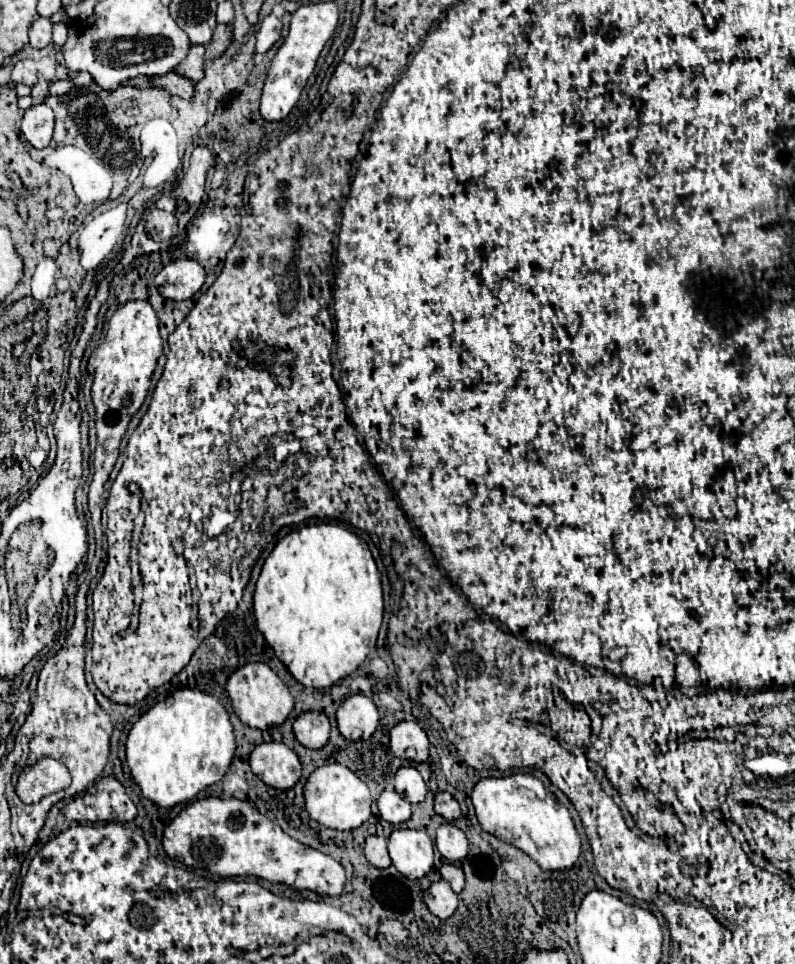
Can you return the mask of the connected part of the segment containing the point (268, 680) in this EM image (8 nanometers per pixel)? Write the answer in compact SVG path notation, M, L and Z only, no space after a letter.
M255 662L255 664L245 664L243 668L235 670L233 676L227 680L227 692L233 704L235 714L239 716L239 720L251 728L271 728L271 726L279 726L287 720L287 716L293 712L295 708L295 700L291 696L291 692L287 690L287 686L281 682L281 678L263 662Z

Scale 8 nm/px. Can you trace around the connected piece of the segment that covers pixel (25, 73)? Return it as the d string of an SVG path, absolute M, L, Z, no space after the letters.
M25 58L25 60L19 60L13 68L13 74L11 74L11 80L15 84L27 84L27 86L35 86L37 84L37 68L35 68L35 62L31 58Z

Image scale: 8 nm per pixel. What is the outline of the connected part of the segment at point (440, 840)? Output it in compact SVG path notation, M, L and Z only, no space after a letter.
M443 824L437 830L437 838L435 838L437 850L449 860L449 862L459 862L467 856L469 844L465 834L455 826L455 824Z

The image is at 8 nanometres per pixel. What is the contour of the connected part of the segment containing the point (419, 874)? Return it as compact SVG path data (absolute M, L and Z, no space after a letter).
M395 830L389 836L389 856L405 878L419 880L433 868L433 842L421 830Z

